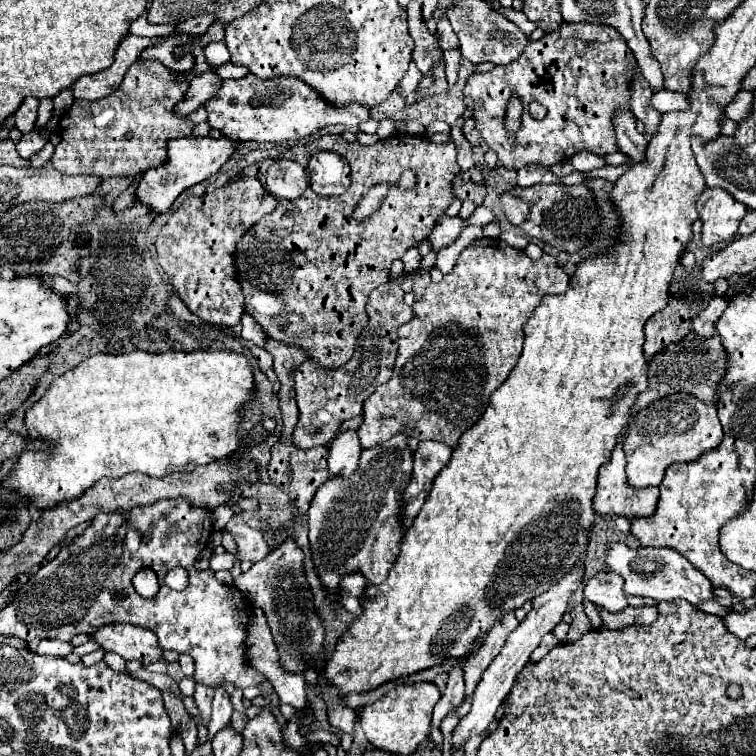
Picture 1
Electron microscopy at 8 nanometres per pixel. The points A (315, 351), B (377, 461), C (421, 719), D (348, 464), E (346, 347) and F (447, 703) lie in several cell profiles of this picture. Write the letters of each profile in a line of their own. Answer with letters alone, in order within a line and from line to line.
A E
B
C
D
F

